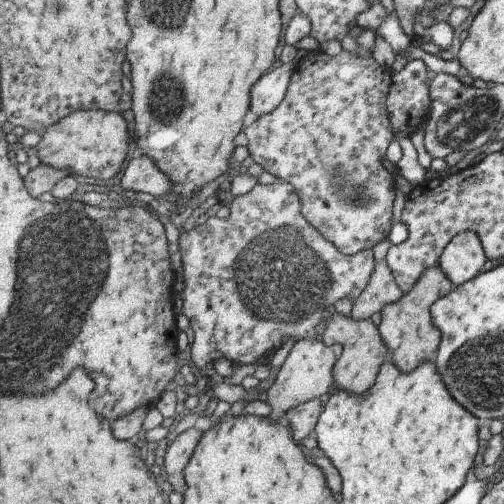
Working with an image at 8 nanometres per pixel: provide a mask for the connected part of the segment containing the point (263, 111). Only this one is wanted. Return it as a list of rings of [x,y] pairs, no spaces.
[[[294,60],[289,63],[282,63],[275,70],[268,72],[268,76],[264,76],[264,80],[260,80],[260,84],[256,84],[256,92],[254,92],[254,116],[266,116],[278,110],[282,106],[282,102],[288,94],[293,74],[296,69]]]

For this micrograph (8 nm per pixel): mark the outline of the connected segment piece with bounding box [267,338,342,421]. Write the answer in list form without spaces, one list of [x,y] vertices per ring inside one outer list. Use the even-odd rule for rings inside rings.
[[[302,339],[293,346],[288,358],[278,374],[278,378],[267,391],[268,403],[272,412],[268,415],[271,421],[284,419],[292,408],[298,408],[310,399],[319,398],[328,392],[334,382],[334,370],[341,354],[339,345],[326,346],[317,339]]]

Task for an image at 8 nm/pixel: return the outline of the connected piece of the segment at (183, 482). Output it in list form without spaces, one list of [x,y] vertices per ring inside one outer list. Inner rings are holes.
[[[199,428],[188,429],[186,432],[178,435],[175,441],[167,450],[167,460],[163,465],[166,478],[173,486],[174,492],[182,495],[188,490],[186,469],[192,462],[192,456],[202,440],[202,433]]]

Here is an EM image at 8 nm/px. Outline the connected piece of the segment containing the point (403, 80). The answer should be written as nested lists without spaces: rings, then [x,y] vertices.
[[[413,59],[398,74],[392,75],[392,86],[386,99],[387,112],[392,131],[409,134],[416,126],[425,124],[430,110],[430,89],[426,64],[421,59]]]

